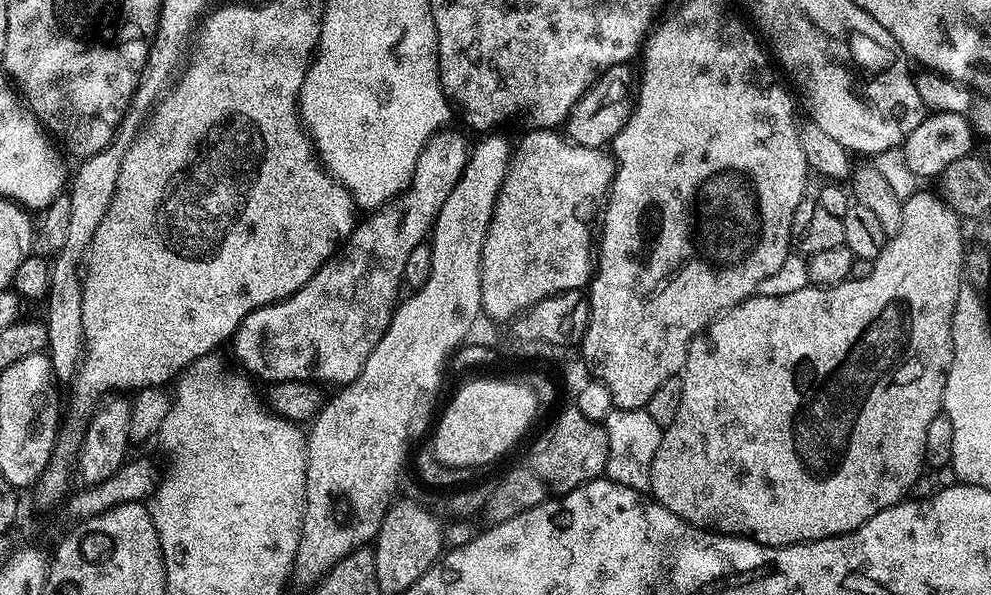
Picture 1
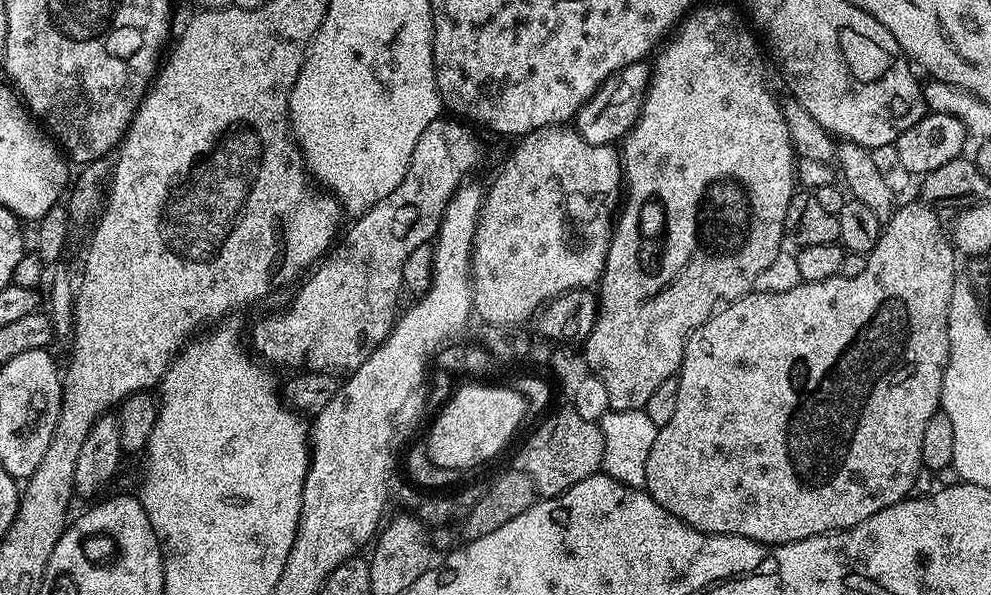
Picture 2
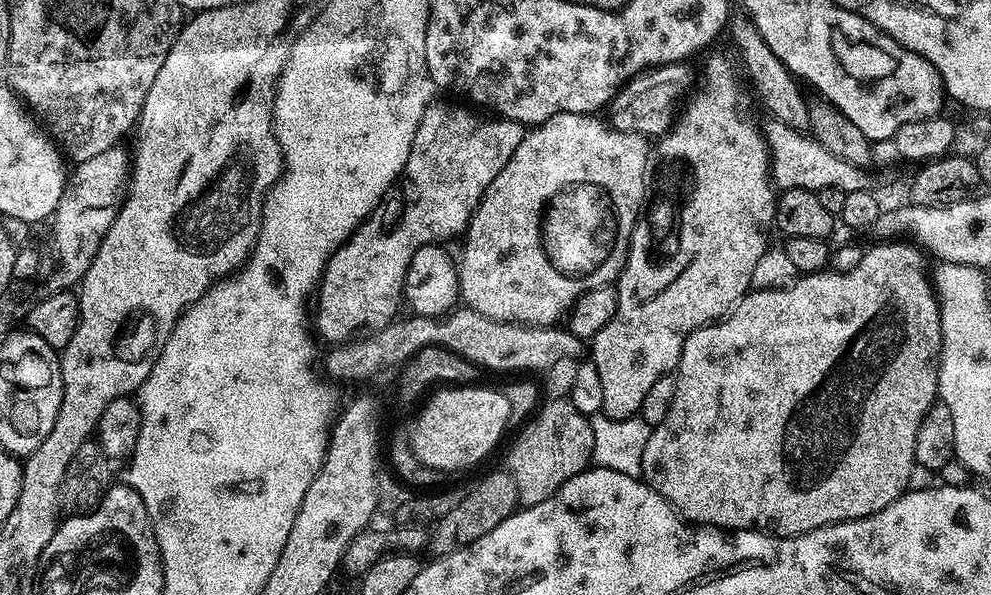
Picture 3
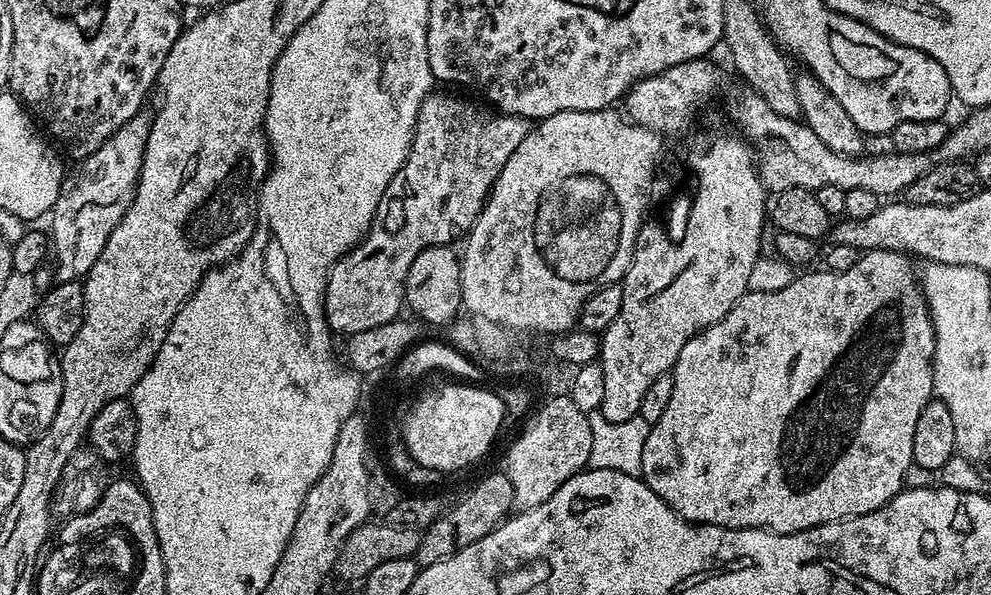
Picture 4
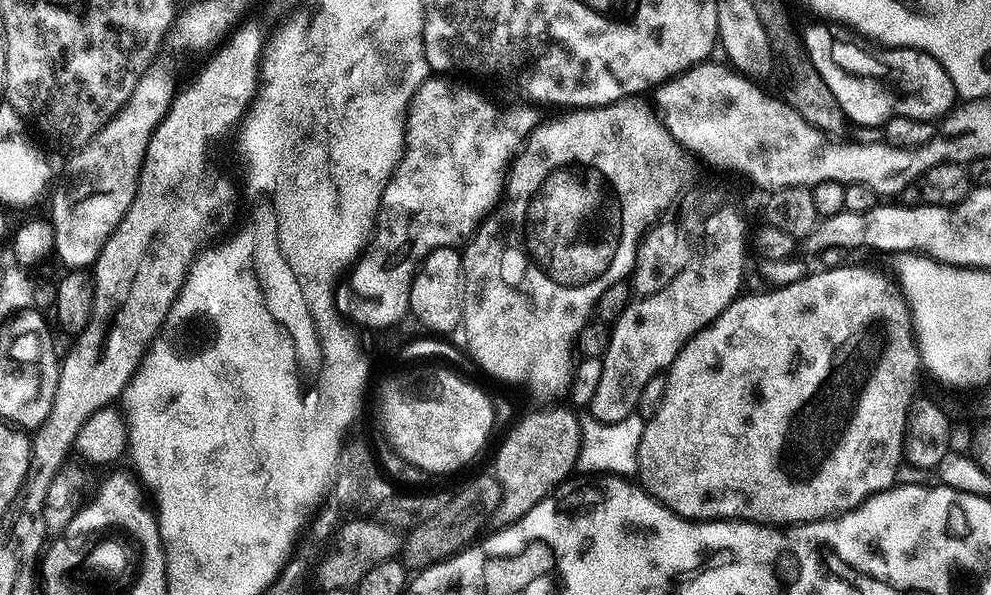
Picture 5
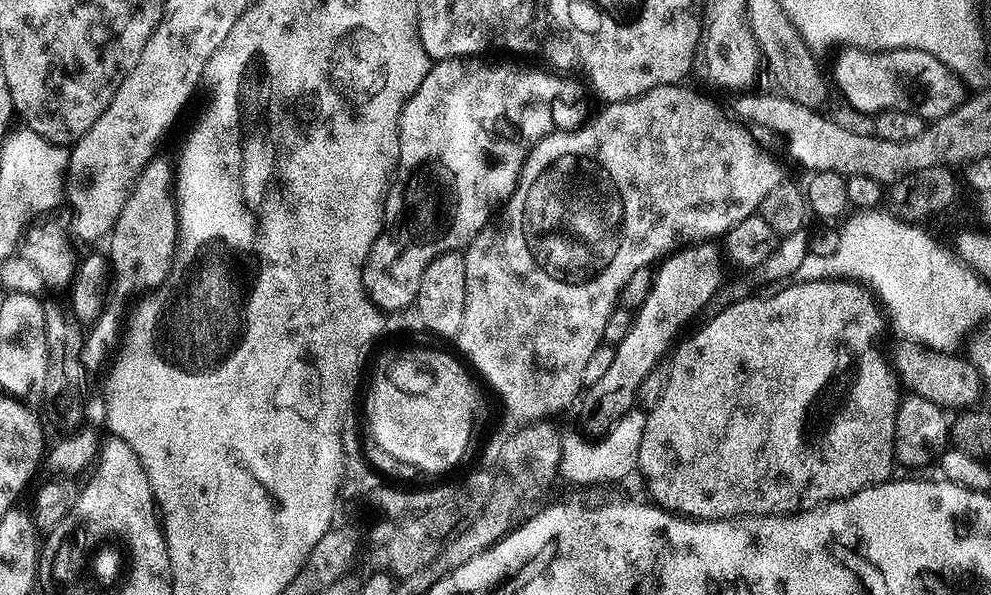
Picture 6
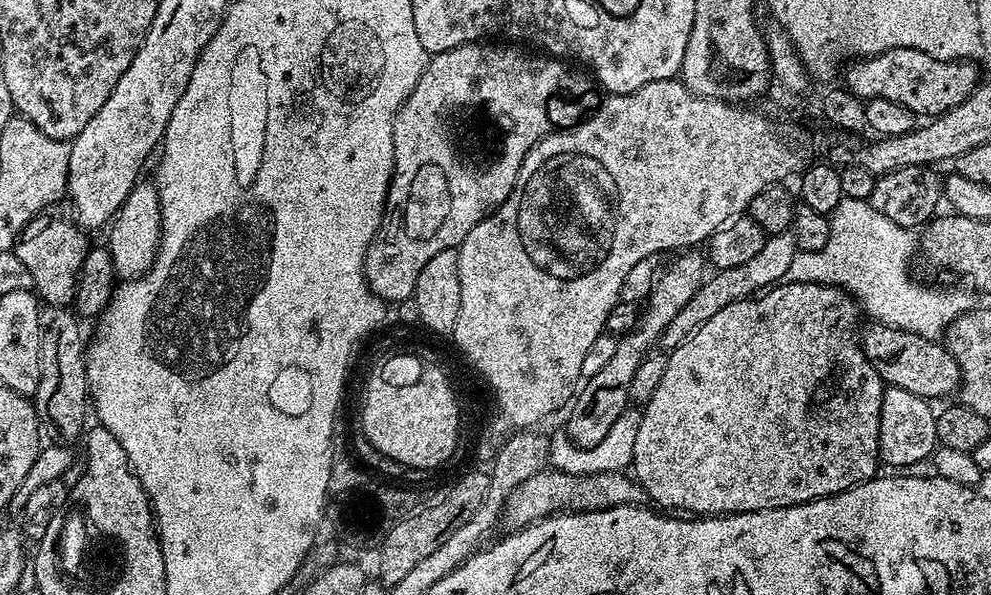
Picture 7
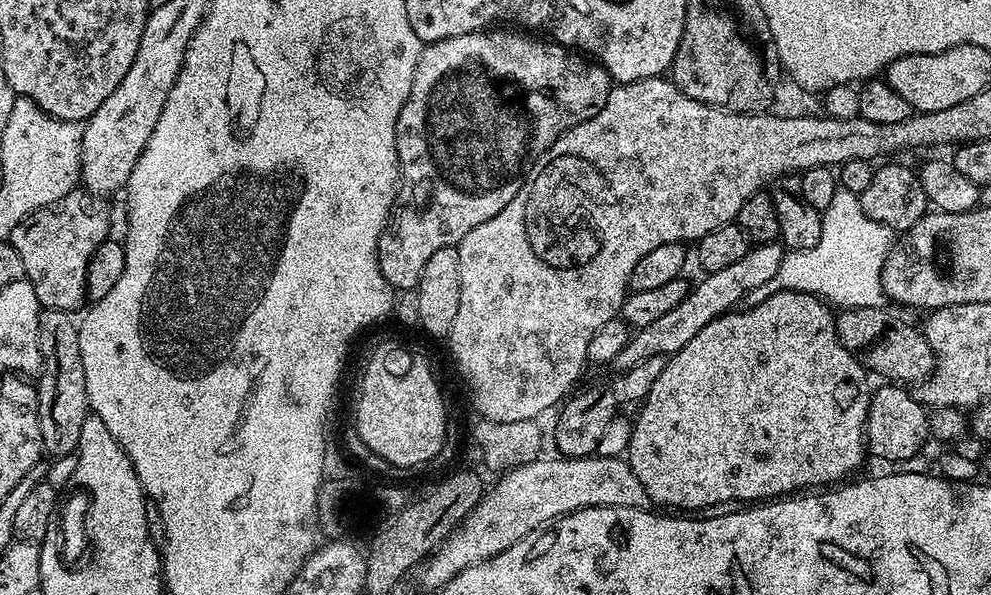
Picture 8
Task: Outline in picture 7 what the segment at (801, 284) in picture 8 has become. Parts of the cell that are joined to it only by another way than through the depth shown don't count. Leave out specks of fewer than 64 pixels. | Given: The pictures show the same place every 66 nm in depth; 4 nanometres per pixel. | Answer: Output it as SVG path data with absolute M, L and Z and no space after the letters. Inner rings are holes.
M844 199L831 213L832 233L817 252L797 251L794 262L790 262L787 279L793 284L832 284L843 288L859 302L860 306L870 315L873 321L891 324L893 328L901 328L930 340L943 337L948 327L960 317L961 312L969 311L968 296L960 288L927 288L924 284L912 280L908 273L908 259L916 252L916 240L911 231L878 214L867 200Z

